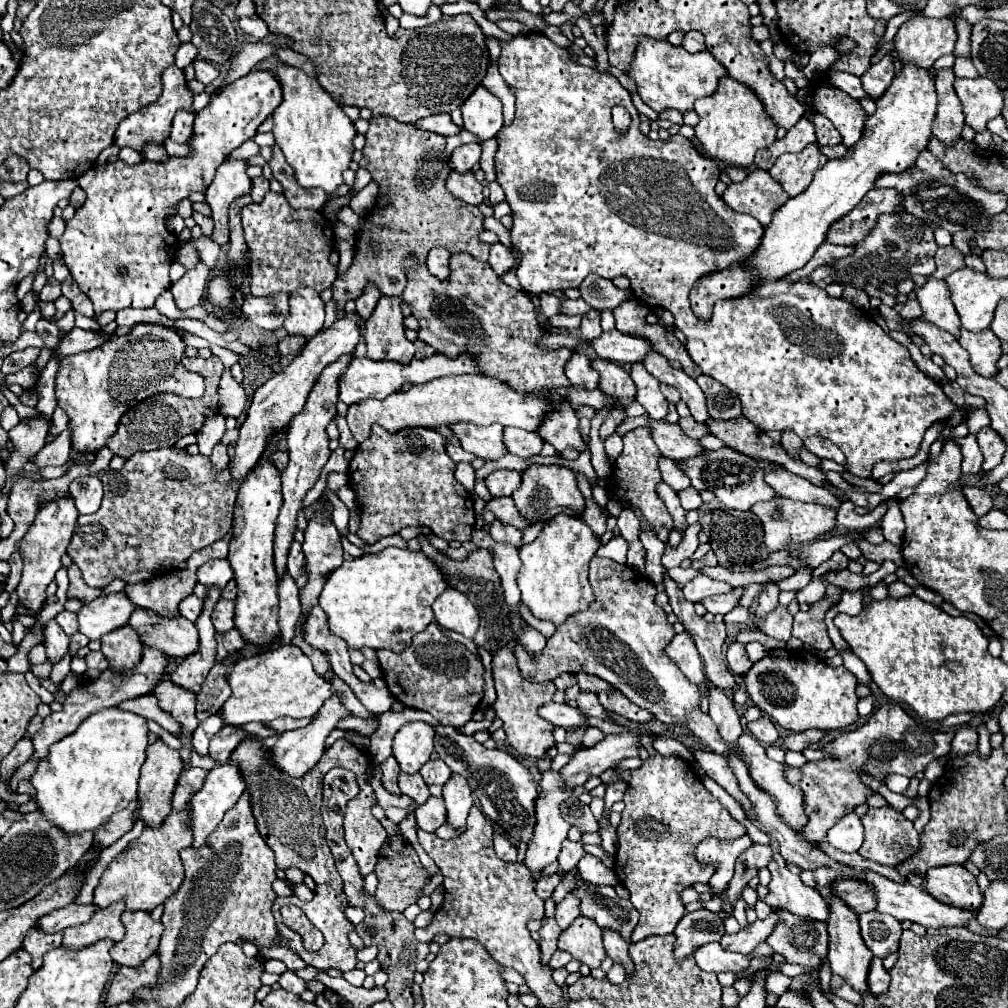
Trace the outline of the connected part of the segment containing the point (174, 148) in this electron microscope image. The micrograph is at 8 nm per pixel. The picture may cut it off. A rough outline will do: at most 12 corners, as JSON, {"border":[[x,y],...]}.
{"border":[[164,140],[164,148],[170,156],[188,156],[190,148],[186,144]]}

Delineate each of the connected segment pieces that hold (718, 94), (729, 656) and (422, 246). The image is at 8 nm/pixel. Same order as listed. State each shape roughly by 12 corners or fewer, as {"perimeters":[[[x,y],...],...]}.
{"perimeters":[[[746,84],[696,100],[706,156],[748,168],[776,124]],[[732,642],[726,650],[730,672],[742,676],[752,666],[746,648]],[[372,116],[368,210],[332,286],[336,316],[368,284],[394,296],[430,248],[488,260],[478,206],[444,188],[446,138]]]}

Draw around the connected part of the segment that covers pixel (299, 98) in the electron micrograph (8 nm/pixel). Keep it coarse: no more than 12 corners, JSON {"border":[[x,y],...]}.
{"border":[[278,64],[274,136],[300,186],[334,194],[356,128],[314,76]]}

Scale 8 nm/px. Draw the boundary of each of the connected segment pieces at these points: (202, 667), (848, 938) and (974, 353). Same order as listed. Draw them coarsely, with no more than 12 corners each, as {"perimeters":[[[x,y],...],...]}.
{"perimeters":[[[208,588],[204,610],[196,622],[200,652],[184,658],[170,680],[198,692],[216,662],[210,614],[220,590]],[[812,872],[828,900],[828,962],[856,992],[868,992],[872,952],[858,914],[832,894],[844,876]],[[962,328],[958,342],[968,350],[976,374],[992,378],[1002,356],[992,330]]]}

